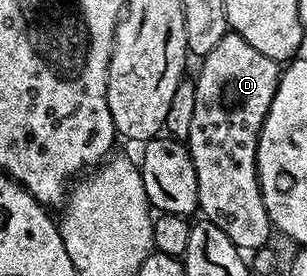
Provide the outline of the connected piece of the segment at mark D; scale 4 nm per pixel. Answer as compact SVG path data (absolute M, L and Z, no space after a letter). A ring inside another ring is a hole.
M229 31L222 43L207 53L199 65L200 74L195 74L194 77L194 119L190 122L190 135L186 142L190 159L194 163L194 175L198 175L199 212L203 220L214 223L214 227L222 227L230 243L234 243L240 250L263 249L274 234L274 226L268 218L266 203L262 199L256 152L262 123L270 111L270 103L274 103L274 91L278 91L281 62L270 59L270 55L262 55L262 51L250 47L246 39Z

